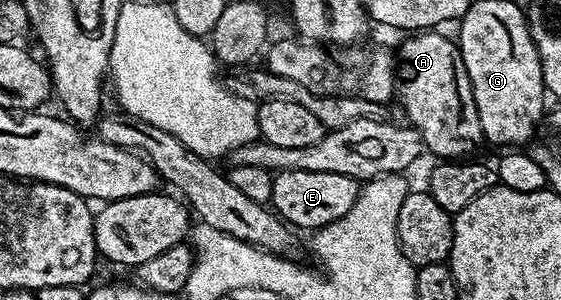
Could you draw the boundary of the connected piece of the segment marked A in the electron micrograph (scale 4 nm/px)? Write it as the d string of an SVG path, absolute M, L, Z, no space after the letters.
M418 30L403 42L399 48L396 48L396 96L402 104L406 107L405 119L415 128L420 135L422 135L422 142L427 153L435 152L438 158L443 161L447 160L462 160L474 154L474 151L478 148L478 143L483 143L484 137L482 135L482 127L480 126L480 114L476 110L476 98L472 94L472 86L470 85L470 79L468 78L468 70L464 66L462 61L462 52L458 49L457 43L453 39L450 40L446 36L441 36L441 31L438 30Z

